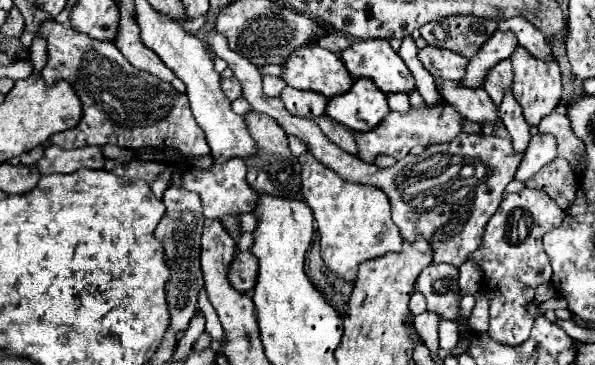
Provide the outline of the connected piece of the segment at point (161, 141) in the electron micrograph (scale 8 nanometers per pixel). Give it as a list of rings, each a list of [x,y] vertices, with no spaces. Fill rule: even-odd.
[[[54,20],[44,24],[38,36],[48,40],[48,64],[42,70],[46,84],[68,80],[76,86],[84,106],[80,124],[68,132],[60,132],[60,136],[52,136],[52,144],[64,150],[92,144],[114,144],[130,150],[174,148],[184,158],[210,154],[204,132],[192,116],[188,96],[176,92],[172,84],[136,70],[114,42],[94,40],[76,32],[72,26],[64,26]]]

